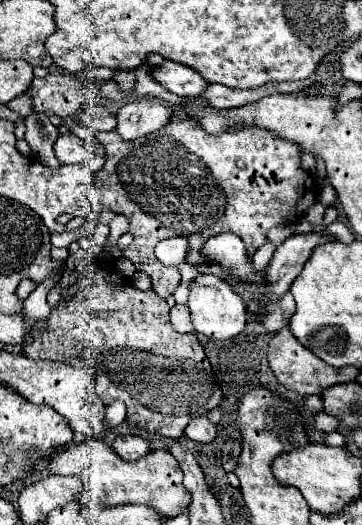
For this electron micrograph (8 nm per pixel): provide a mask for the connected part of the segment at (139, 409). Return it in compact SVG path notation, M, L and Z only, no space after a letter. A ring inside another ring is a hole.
M113 267L95 269L87 279L81 279L77 285L67 287L63 293L69 291L73 295L75 291L71 303L67 307L57 307L47 317L47 331L41 333L31 345L25 345L23 353L33 359L53 361L65 361L73 357L89 359L97 369L95 387L97 395L101 395L105 405L109 405L115 399L121 399L127 405L129 425L147 429L151 433L159 433L163 437L179 439L189 419L195 419L197 415L215 409L223 401L223 393L213 373L213 367L195 333L181 335L173 331L167 311L169 305L165 299L161 299L155 291L137 291L131 285L117 291L109 287L109 281L123 281Z

